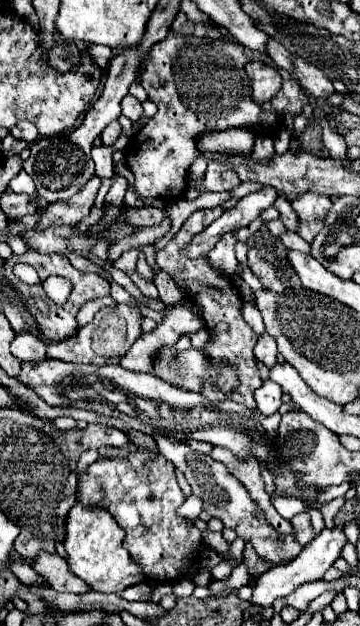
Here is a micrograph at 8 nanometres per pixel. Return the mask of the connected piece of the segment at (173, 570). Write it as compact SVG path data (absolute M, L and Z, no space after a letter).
M136 451L126 459L98 459L88 467L86 477L78 481L80 503L110 509L116 523L126 531L124 545L130 557L142 565L148 579L170 583L180 579L184 569L194 565L190 551L200 547L202 535L192 525L186 527L176 509L184 503L174 465L160 455Z

